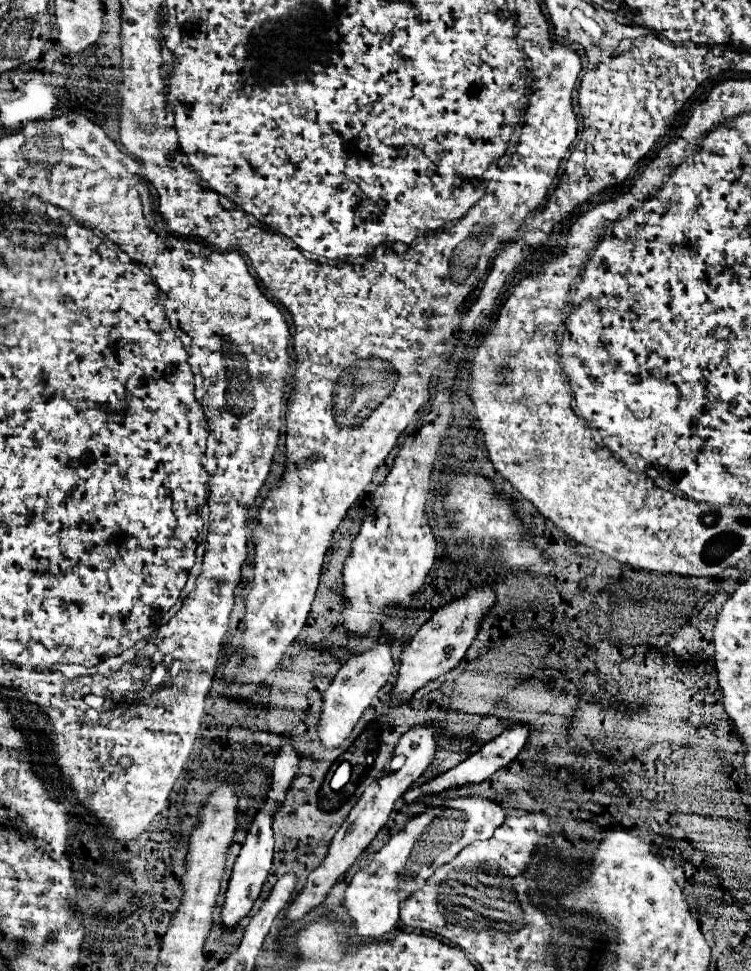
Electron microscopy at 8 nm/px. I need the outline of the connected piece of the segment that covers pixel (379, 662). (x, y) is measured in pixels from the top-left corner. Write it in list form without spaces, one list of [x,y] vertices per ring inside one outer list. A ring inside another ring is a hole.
[[[381,637],[381,641],[371,651],[347,659],[347,663],[335,675],[331,687],[323,693],[317,737],[325,749],[335,749],[349,737],[363,711],[371,705],[375,695],[379,693],[379,689],[387,685],[391,671],[393,671],[393,657],[391,657],[389,637]]]

